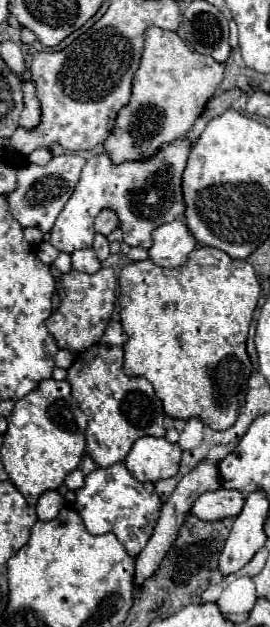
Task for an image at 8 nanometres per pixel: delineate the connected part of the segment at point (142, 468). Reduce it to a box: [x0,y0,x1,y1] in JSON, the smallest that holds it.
[123,437,181,483]

